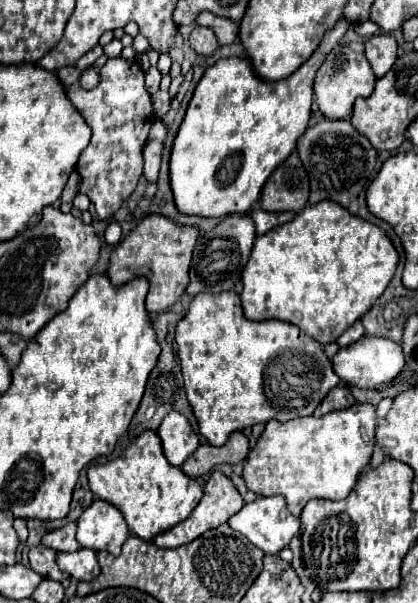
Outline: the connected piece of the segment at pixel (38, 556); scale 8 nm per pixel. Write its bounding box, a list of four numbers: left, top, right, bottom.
[30,544,68,582]

